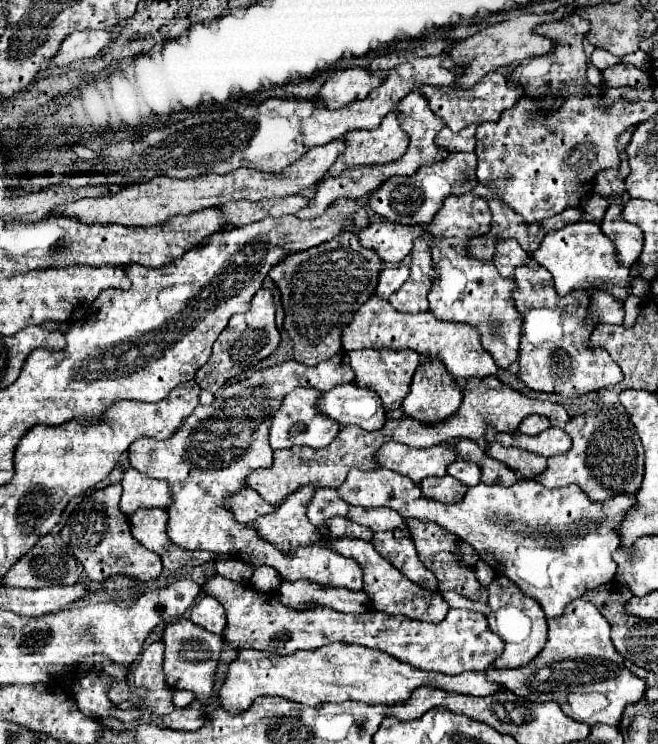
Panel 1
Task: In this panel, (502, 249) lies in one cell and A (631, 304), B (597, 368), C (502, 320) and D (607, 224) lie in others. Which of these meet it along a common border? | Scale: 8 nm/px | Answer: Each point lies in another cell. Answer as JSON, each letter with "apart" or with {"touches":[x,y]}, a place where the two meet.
{"A":"apart","B":{"touches":[520,265]},"C":{"touches":[498,271]},"D":"apart"}

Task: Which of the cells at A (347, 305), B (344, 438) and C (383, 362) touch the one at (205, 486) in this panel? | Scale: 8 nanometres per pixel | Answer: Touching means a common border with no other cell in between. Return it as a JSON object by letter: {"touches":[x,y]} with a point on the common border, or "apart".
{"A":{"touches":[317,363]},"B":{"touches":[260,468]},"C":{"touches":[351,367]}}

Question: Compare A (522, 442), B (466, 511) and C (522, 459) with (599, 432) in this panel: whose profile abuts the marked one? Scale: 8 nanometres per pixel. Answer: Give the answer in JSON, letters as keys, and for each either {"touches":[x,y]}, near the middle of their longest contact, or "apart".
{"A":{"touches":[570,445]},"B":{"touches":[582,490]},"C":{"touches":[544,470]}}

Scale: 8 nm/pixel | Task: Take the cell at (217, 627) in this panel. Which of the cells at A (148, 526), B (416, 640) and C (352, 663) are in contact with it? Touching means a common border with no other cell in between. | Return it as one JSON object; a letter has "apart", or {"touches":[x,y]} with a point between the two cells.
{"A":"apart","B":{"touches":[222,607]},"C":"apart"}

